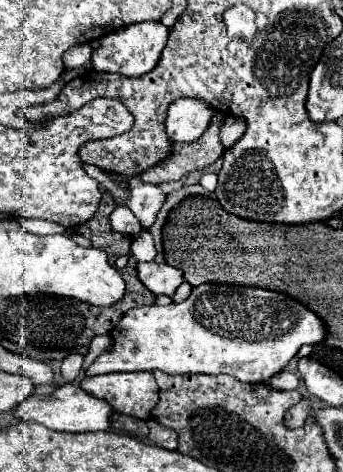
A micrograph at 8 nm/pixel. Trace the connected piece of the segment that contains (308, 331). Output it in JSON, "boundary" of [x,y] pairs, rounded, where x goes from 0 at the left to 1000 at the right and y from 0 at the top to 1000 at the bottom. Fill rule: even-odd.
{"boundary":[[[595,600],[560,608],[554,629],[531,642],[379,655],[321,714],[327,744],[292,752],[251,782],[251,794],[461,782],[496,794],[647,790],[706,811],[776,811],[840,773],[880,731],[933,727],[950,714],[950,697],[927,667],[822,621]]]}

